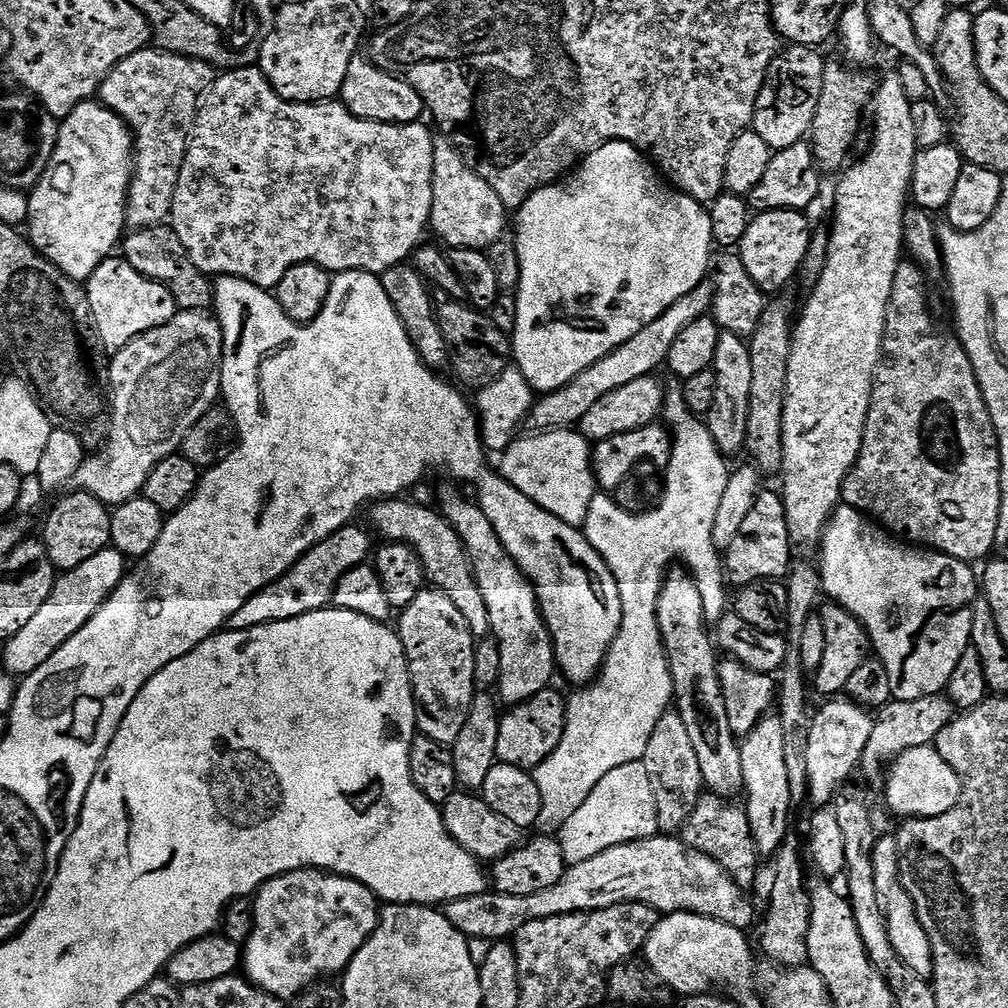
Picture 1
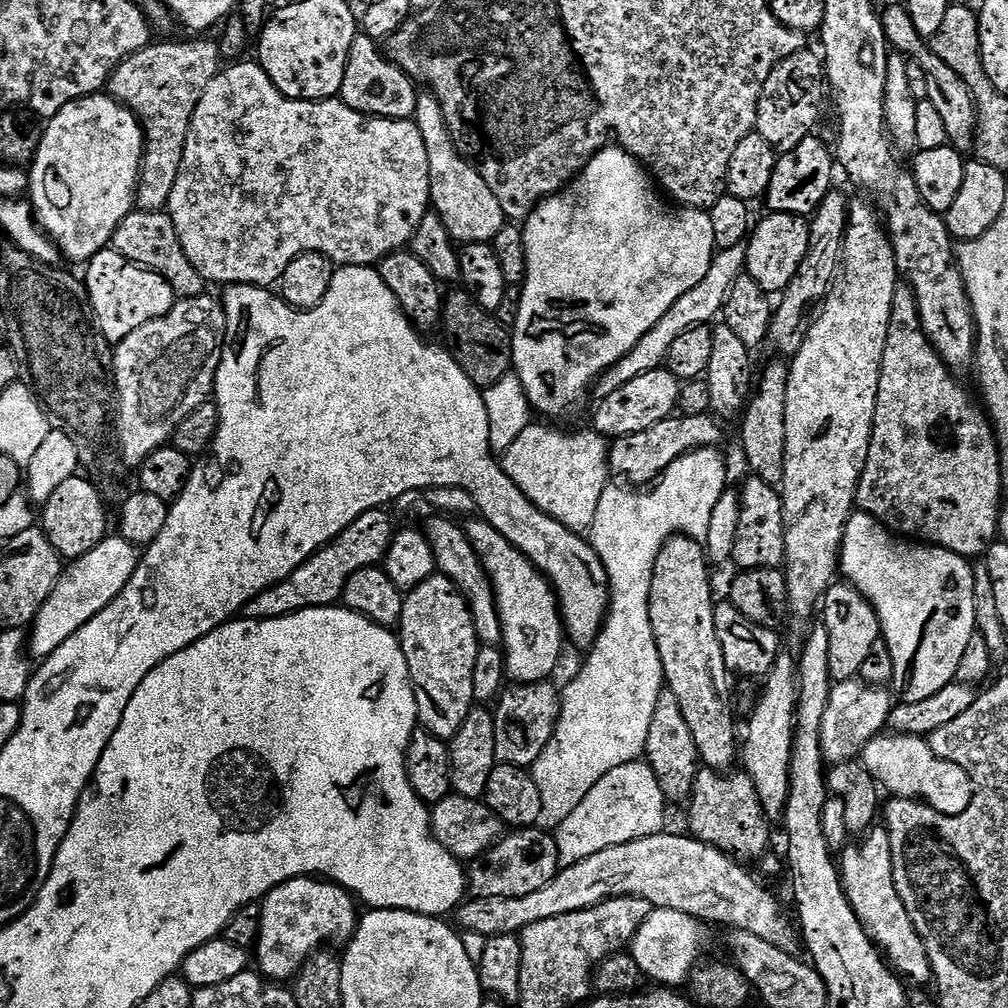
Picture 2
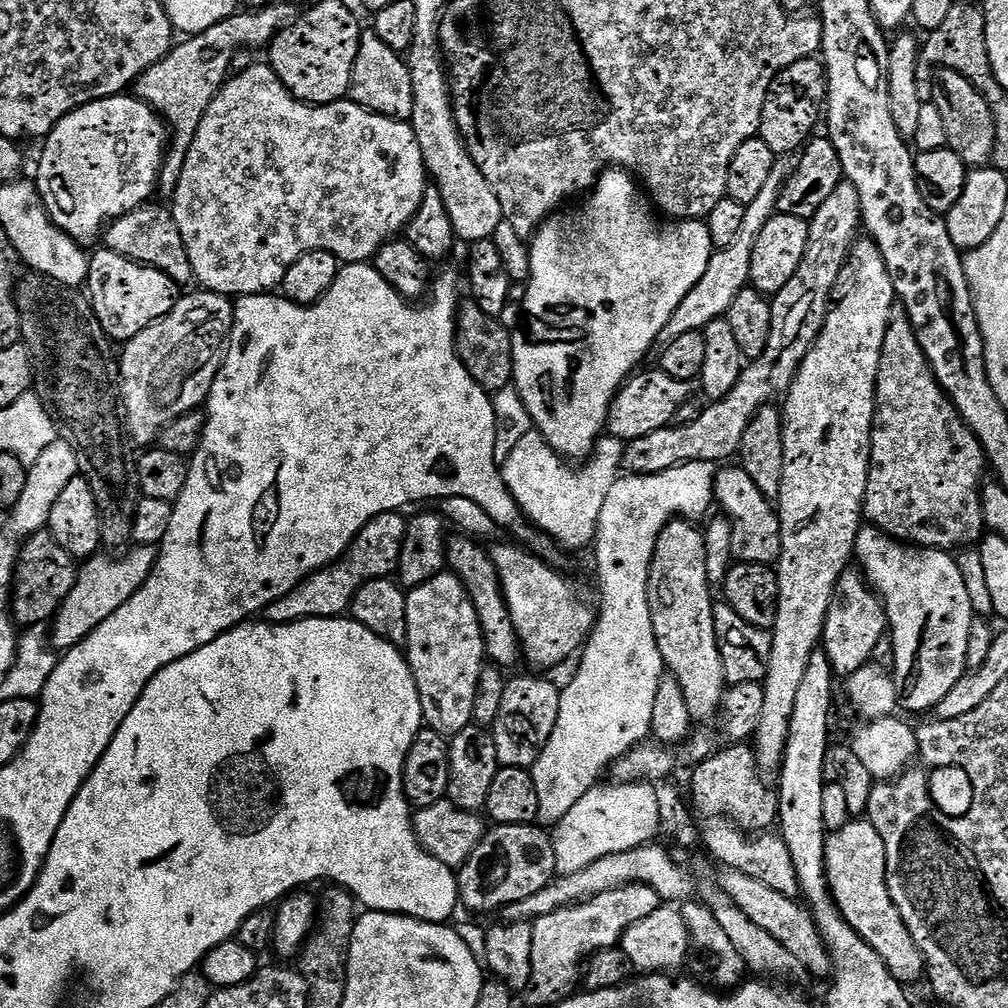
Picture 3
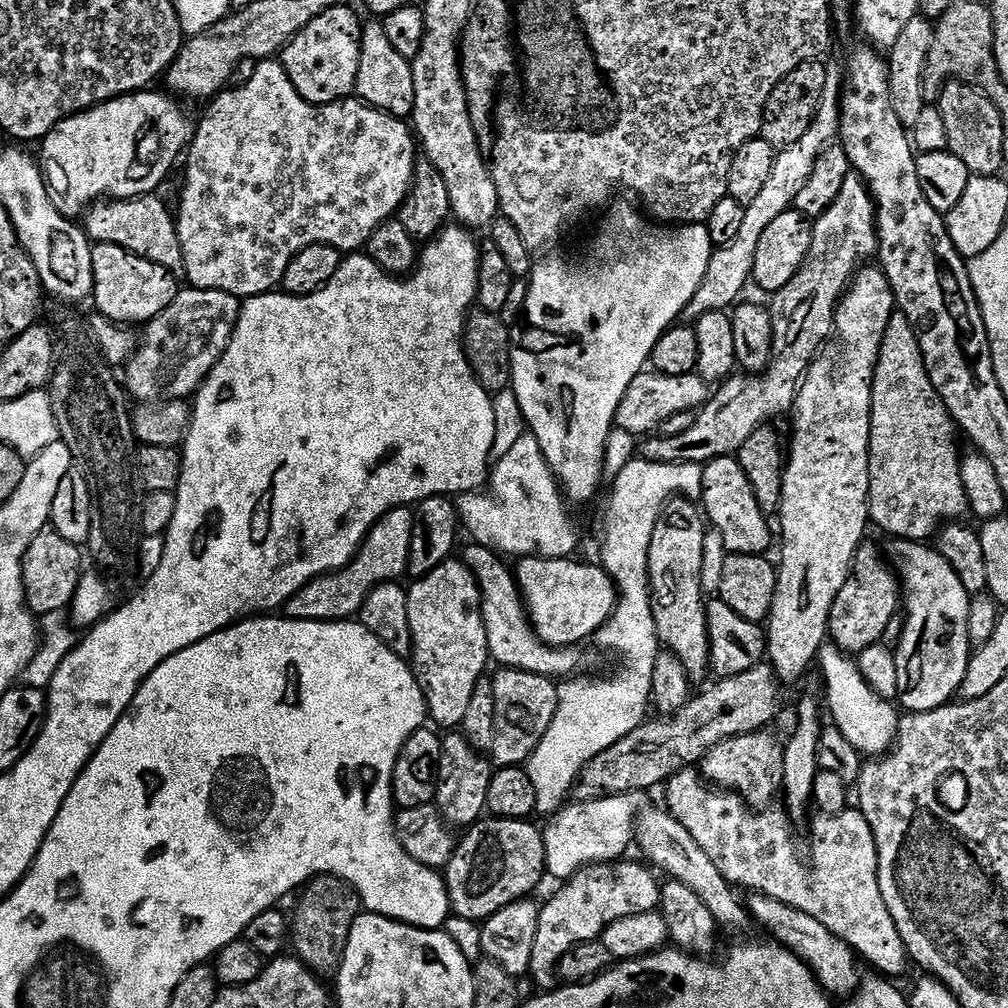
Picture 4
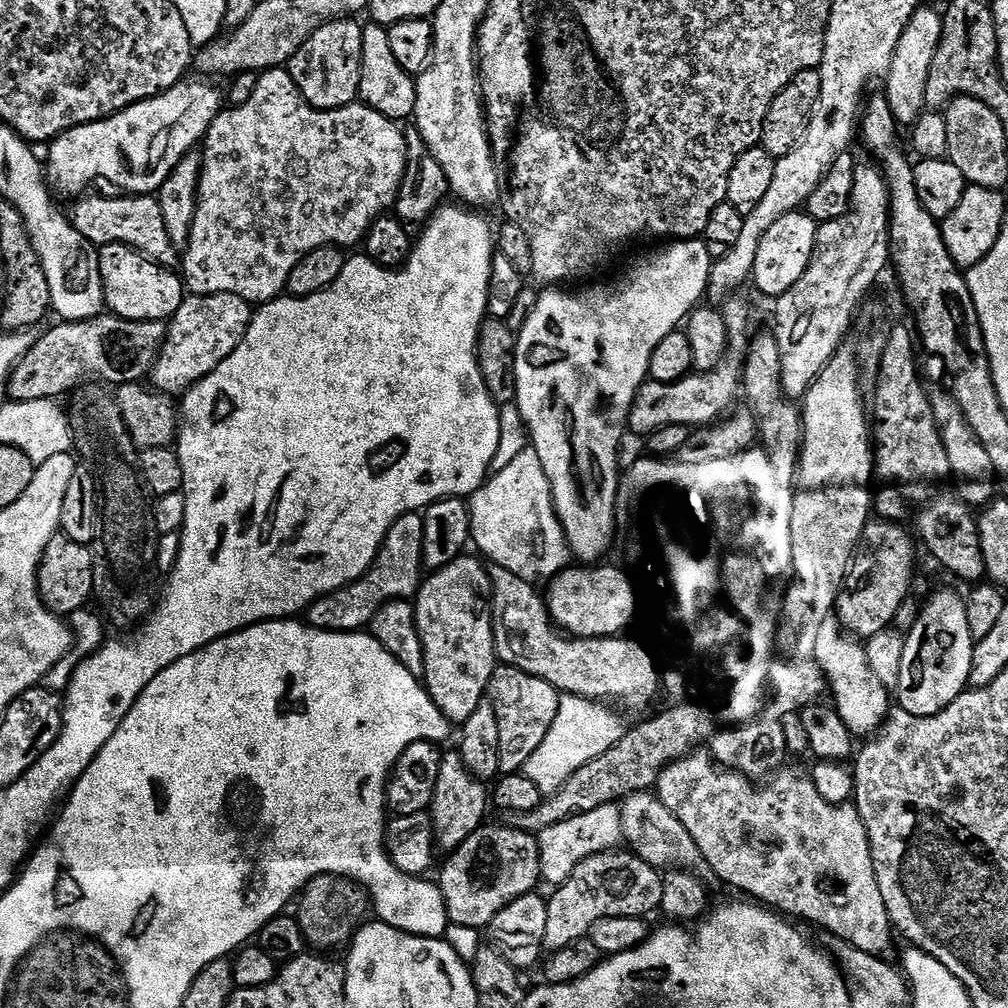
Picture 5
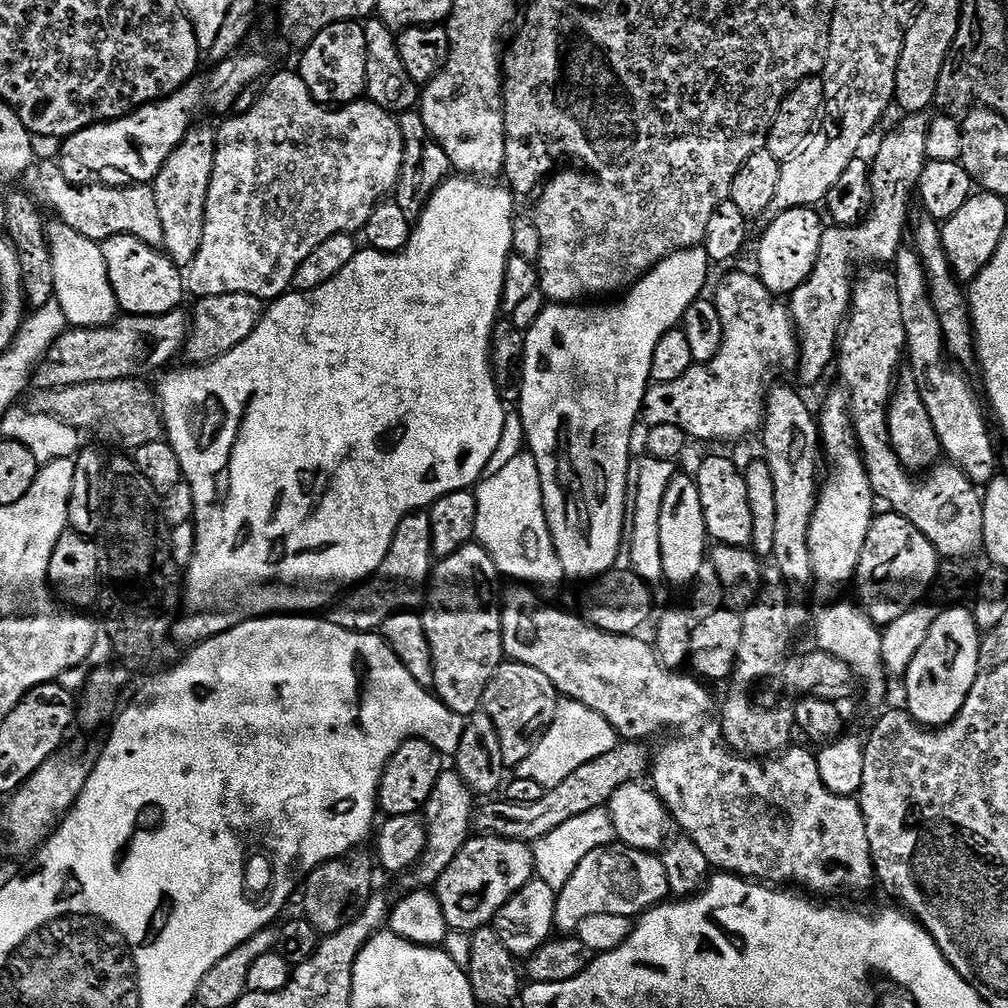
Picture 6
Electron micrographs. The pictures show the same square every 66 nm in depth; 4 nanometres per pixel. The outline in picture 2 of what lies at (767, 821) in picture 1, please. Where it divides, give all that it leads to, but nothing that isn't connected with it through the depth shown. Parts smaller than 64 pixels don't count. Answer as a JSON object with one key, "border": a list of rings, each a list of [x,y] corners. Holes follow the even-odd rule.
{"border":[[[781,654],[774,662],[767,676],[763,677],[764,689],[760,692],[760,701],[748,720],[748,729],[742,732],[742,768],[754,782],[758,798],[764,807],[765,817],[769,821],[779,821],[788,805],[788,774],[792,761],[792,739],[796,737],[796,697],[798,695],[798,660],[795,655]]]}

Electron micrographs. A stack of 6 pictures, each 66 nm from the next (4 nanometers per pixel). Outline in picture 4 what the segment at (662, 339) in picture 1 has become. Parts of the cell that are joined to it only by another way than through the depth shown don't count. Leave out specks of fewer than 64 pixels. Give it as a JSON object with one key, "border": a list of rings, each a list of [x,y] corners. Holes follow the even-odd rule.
{"border":[[[829,71],[826,78],[826,86],[824,93],[820,99],[820,105],[816,111],[816,117],[812,120],[810,130],[806,130],[806,134],[802,134],[802,138],[798,138],[798,142],[794,142],[794,146],[777,151],[776,161],[774,162],[774,170],[770,173],[770,179],[766,182],[766,186],[762,190],[762,194],[758,194],[758,198],[754,198],[754,202],[750,202],[744,209],[744,217],[742,218],[742,226],[738,230],[738,234],[734,237],[734,242],[730,242],[724,248],[716,248],[710,258],[710,266],[706,266],[706,278],[702,278],[702,286],[698,290],[698,294],[694,294],[694,298],[690,298],[690,302],[684,308],[683,319],[688,322],[701,320],[706,314],[711,312],[728,312],[741,299],[739,297],[744,292],[744,287],[750,284],[752,280],[752,271],[754,270],[754,254],[758,254],[758,242],[762,242],[762,234],[766,234],[770,222],[774,222],[774,218],[778,218],[778,214],[789,211],[795,205],[798,198],[798,192],[802,190],[802,186],[806,186],[806,178],[810,178],[810,174],[814,170],[814,162],[824,153],[825,148],[829,147],[840,135],[840,102],[842,99],[842,76],[835,72]]]}

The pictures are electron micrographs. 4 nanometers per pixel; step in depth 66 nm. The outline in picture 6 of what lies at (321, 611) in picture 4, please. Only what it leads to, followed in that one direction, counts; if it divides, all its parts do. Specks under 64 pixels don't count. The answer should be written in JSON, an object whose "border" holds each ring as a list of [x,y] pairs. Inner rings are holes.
{"border":[[[421,510],[404,516],[394,534],[394,542],[378,570],[369,580],[353,587],[340,605],[329,607],[326,619],[334,626],[351,632],[376,632],[395,612],[419,609],[426,599],[426,585],[434,567],[430,542],[430,518]]]}

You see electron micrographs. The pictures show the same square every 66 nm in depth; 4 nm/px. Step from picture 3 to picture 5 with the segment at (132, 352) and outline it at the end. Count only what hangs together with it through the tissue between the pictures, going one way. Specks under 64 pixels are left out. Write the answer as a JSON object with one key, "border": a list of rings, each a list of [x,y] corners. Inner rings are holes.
{"border":[[[234,294],[185,295],[182,306],[167,321],[168,335],[150,371],[151,387],[165,394],[183,394],[206,379],[242,342],[253,311],[249,301]]]}

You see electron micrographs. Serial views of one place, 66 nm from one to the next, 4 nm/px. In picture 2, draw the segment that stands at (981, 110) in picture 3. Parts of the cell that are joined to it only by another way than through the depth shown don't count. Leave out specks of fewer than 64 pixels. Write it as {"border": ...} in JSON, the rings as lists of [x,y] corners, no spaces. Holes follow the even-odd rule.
{"border":[[[907,10],[900,12],[884,12],[882,16],[884,22],[884,33],[888,39],[889,45],[897,53],[911,58],[926,70],[926,90],[928,91],[928,100],[934,102],[937,111],[941,112],[941,119],[945,121],[948,141],[951,147],[961,154],[969,153],[975,147],[976,133],[976,104],[973,102],[969,87],[962,78],[951,70],[938,54],[932,52],[931,47],[926,43],[925,37],[914,30],[914,22],[910,18]]]}

